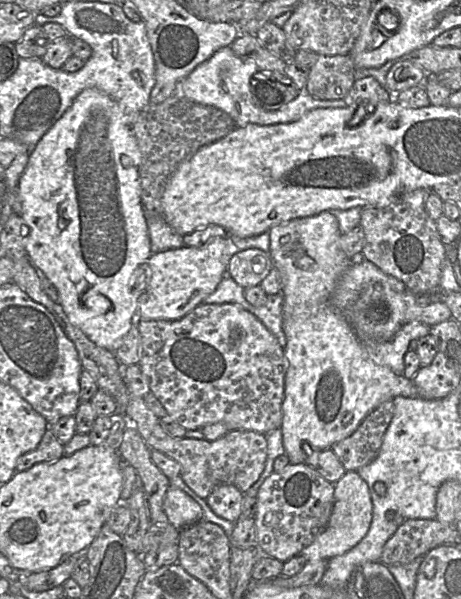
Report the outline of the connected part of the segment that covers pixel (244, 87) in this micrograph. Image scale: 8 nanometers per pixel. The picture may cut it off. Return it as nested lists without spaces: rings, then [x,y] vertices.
[[[230,46],[223,47],[197,66],[187,77],[178,81],[175,86],[174,95],[198,104],[213,106],[226,112],[234,120],[237,128],[245,127],[248,124],[266,126],[291,123],[315,109],[347,107],[344,99],[320,100],[313,98],[304,91],[280,110],[263,110],[255,105],[250,90],[251,78],[257,72],[259,72],[259,69],[253,59],[243,60],[233,52]]]

